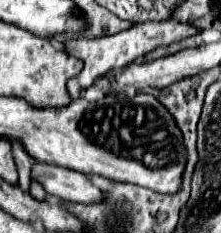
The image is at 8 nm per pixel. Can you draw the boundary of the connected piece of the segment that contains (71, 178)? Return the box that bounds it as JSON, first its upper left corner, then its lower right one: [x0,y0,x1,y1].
[30,163,102,203]

